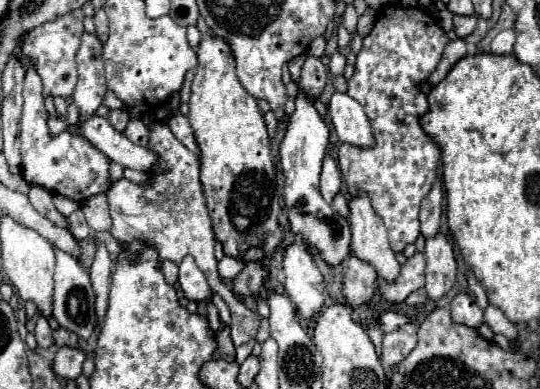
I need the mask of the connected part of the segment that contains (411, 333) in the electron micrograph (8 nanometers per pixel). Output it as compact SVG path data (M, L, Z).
M407 323L401 325L399 329L387 333L383 337L383 347L381 347L381 361L383 365L397 365L401 359L405 359L417 345L417 325Z

